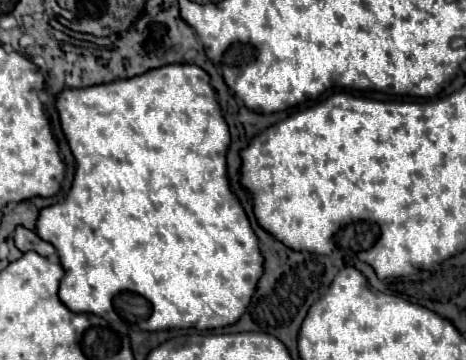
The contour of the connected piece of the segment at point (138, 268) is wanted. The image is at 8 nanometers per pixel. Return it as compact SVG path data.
M169 64L153 68L147 74L115 80L109 84L95 84L79 90L61 90L55 96L55 108L59 114L61 130L67 138L71 154L75 156L77 168L71 190L65 200L55 206L45 206L35 222L35 232L45 242L51 242L59 254L59 262L65 276L59 284L59 300L73 312L91 312L109 324L119 324L127 330L167 330L167 328L193 328L193 330L213 330L223 328L239 320L251 302L255 284L263 272L263 258L259 252L259 242L249 226L249 220L237 204L237 198L229 190L225 154L229 148L229 128L221 116L221 108L215 100L215 92L209 84L209 76L203 68L195 64Z

